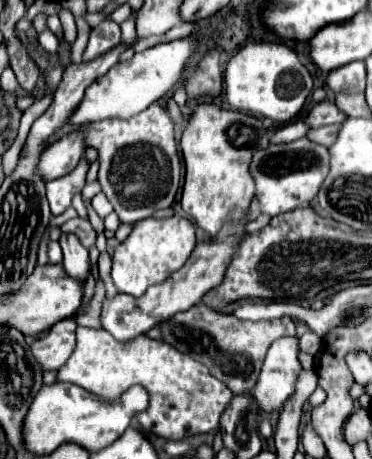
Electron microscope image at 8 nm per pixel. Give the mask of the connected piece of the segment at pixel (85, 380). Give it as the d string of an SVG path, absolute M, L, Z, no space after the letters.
M76 328L76 348L66 360L66 364L58 370L56 376L58 382L72 382L96 396L102 398L118 398L124 390L128 390L134 384L142 384L150 392L150 406L144 414L138 414L138 420L142 424L144 432L154 432L166 440L184 440L196 434L206 434L214 432L214 428L220 426L220 416L228 408L232 400L232 392L216 378L200 366L200 362L188 358L188 354L180 354L176 348L172 348L166 342L152 340L148 336L136 338L136 342L128 342L128 346L120 346L106 330L96 330L96 328Z

